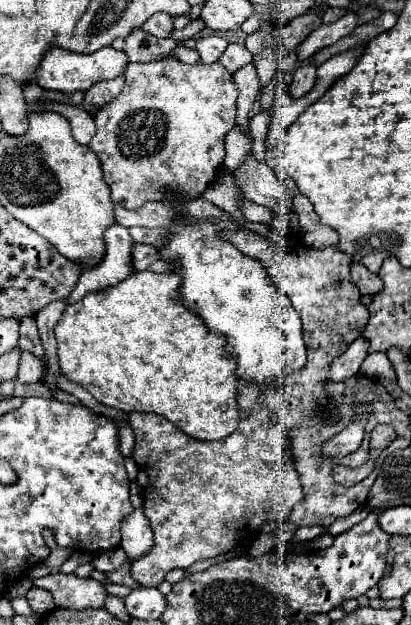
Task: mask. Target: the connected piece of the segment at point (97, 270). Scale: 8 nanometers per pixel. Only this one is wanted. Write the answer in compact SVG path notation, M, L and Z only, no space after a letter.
M112 224L104 232L104 240L106 240L106 254L102 262L84 268L76 288L68 296L68 304L78 302L88 292L114 286L114 282L120 282L132 274L132 266L130 266L132 238L128 234L128 228L120 224Z

